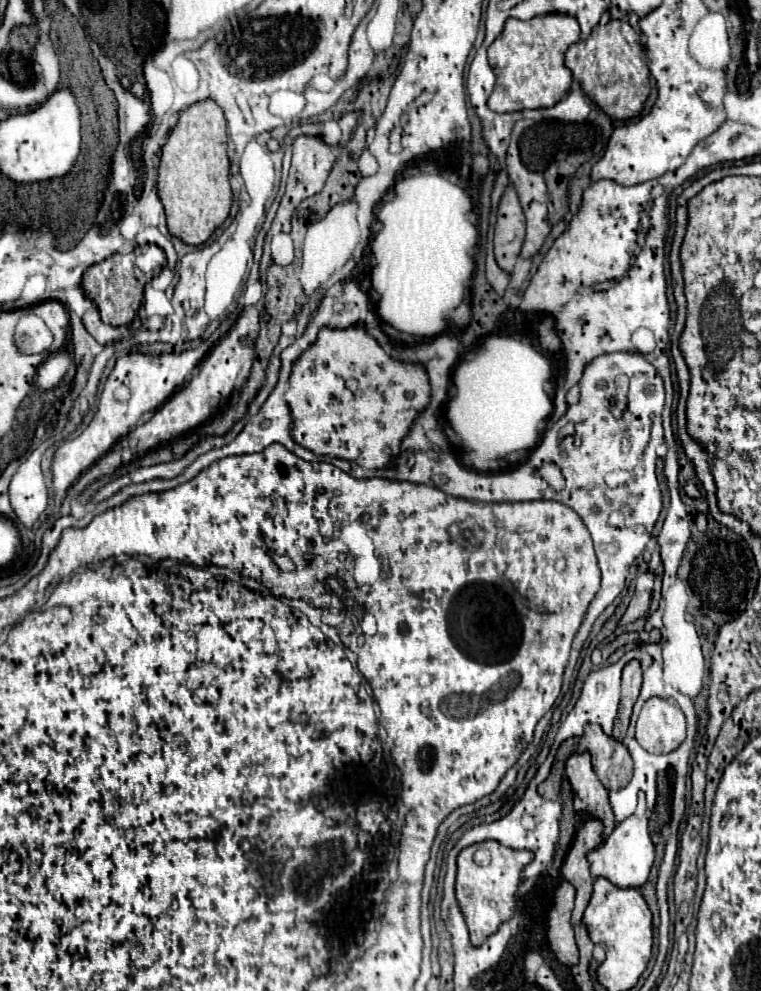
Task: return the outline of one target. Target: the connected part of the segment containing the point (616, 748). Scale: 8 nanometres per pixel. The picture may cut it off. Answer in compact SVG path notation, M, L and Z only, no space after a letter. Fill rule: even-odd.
M588 724L578 746L590 752L592 768L606 790L620 790L632 780L632 758L628 748L606 736L600 726Z

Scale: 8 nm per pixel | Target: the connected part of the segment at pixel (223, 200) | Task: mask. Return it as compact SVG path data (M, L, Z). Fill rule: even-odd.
M216 102L188 106L162 148L158 166L158 196L164 204L168 230L186 244L200 246L228 218L232 206L230 160L226 152L226 118Z

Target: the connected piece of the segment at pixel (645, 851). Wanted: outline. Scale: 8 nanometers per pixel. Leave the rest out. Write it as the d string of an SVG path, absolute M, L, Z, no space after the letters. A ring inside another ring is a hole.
M644 792L638 794L636 812L632 816L628 816L626 820L618 822L614 832L608 836L608 840L600 848L588 852L588 862L590 862L590 872L594 878L604 876L620 888L640 888L648 880L650 868L654 864L654 844L652 844L650 832L648 832Z

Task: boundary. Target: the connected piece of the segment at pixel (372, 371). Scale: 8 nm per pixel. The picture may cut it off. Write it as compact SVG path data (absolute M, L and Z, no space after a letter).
M352 326L352 330L320 330L316 346L310 346L304 352L304 358L292 368L290 388L286 392L286 402L292 406L294 428L292 436L300 446L312 450L320 456L344 458L356 462L364 468L390 466L400 450L400 438L408 434L412 418L428 406L430 382L424 366L404 364L396 358L390 358L364 334L362 326Z

